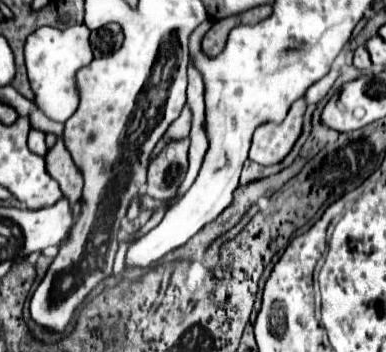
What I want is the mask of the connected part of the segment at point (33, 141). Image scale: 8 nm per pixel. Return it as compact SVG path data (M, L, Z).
M30 129L30 135L28 135L28 147L30 151L34 151L36 155L46 155L48 147L44 143L44 133L42 131L36 131L36 129Z

